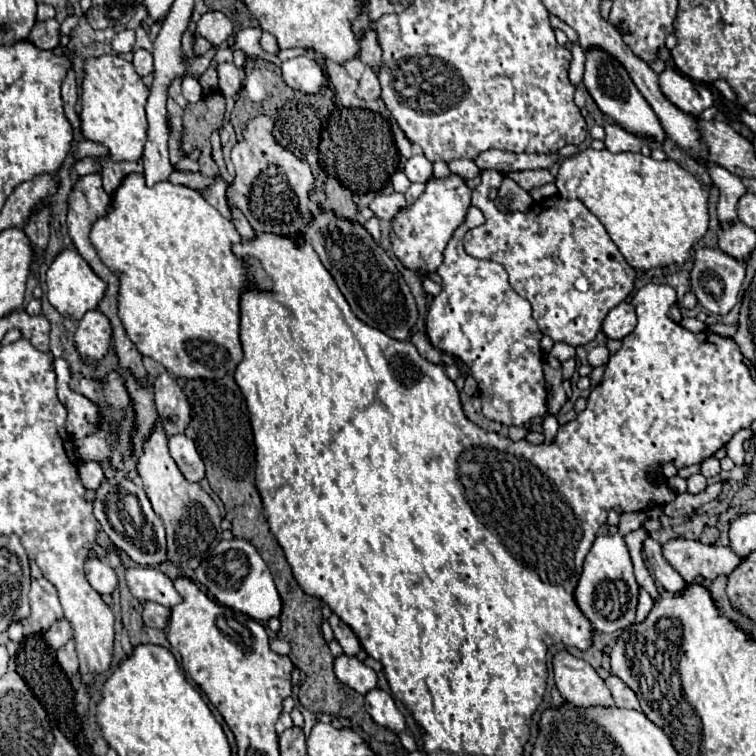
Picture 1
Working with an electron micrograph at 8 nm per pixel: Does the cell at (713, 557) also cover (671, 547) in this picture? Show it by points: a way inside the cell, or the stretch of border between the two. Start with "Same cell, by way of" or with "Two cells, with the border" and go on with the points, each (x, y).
Same cell, by way of (696, 551)

